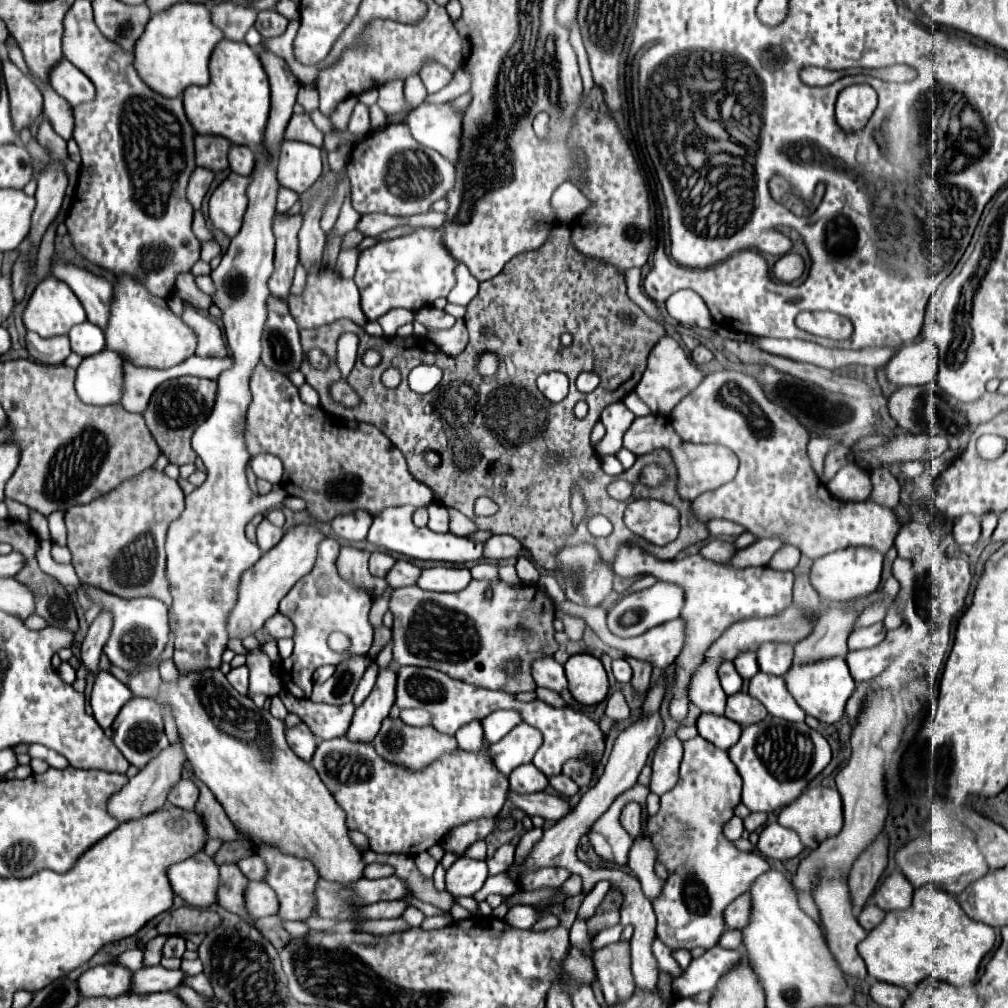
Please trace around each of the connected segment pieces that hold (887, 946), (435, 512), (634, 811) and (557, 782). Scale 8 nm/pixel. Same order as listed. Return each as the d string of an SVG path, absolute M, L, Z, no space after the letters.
M928 884L914 892L914 902L908 910L888 912L882 924L868 932L858 944L858 952L872 978L898 984L912 992L916 984L928 976L950 982L952 986L974 984L980 964L992 950L994 940L994 930L970 920L952 894Z
M430 504L428 506L428 514L430 514L430 520L428 520L428 528L437 533L446 533L449 531L449 514L447 508L444 508L442 504Z
M636 802L626 804L624 810L622 810L622 814L620 814L620 824L622 824L622 828L624 828L632 838L642 836L640 814L642 814L642 808L640 808L640 804L636 804Z
M564 774L552 776L552 778L550 778L550 784L552 784L552 786L556 788L556 792L558 792L560 796L564 796L564 798L570 798L570 796L574 796L574 794L580 792L580 788L578 788L568 776L564 776Z

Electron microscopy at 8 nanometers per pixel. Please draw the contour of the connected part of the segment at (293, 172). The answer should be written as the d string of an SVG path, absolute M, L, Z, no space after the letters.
M286 140L280 146L278 182L298 194L308 190L322 174L320 148L306 142Z

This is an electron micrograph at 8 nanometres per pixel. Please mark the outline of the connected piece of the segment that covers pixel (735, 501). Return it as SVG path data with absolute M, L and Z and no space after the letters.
M720 370L720 372L706 374L700 386L694 388L694 392L690 392L686 398L682 398L676 404L676 408L670 414L670 422L682 440L694 444L698 442L698 444L726 446L740 460L738 474L732 482L724 484L720 490L706 492L706 498L694 500L694 512L700 518L704 520L726 518L738 522L746 526L746 530L752 532L756 538L780 536L786 544L800 548L800 552L812 560L848 546L870 546L880 550L882 554L886 554L892 548L894 538L900 530L894 512L870 500L866 502L834 500L826 490L826 486L814 474L810 460L806 456L806 444L808 444L806 428L784 408L772 404L752 376L736 370L726 370L726 372Z

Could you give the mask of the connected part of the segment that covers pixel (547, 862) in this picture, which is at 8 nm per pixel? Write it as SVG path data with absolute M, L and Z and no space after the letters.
M654 712L654 714L650 714L646 718L640 718L630 728L626 728L616 738L616 744L612 748L612 754L608 758L604 774L600 776L600 780L596 782L596 786L592 786L590 790L586 790L582 794L580 802L574 806L572 812L568 812L562 820L558 820L554 826L550 826L550 828L544 830L544 838L534 846L534 850L528 856L526 864L530 864L530 868L540 868L540 866L564 866L564 868L568 868L570 872L582 876L582 894L588 894L598 880L606 880L604 872L592 870L584 862L578 860L578 856L576 856L578 842L580 842L580 838L584 834L588 834L588 830L592 828L592 824L610 808L610 804L624 790L628 790L628 788L632 788L636 784L638 774L640 774L642 766L648 760L648 754L656 748L656 744L660 740L660 734L662 734L662 718L660 718L658 712Z

